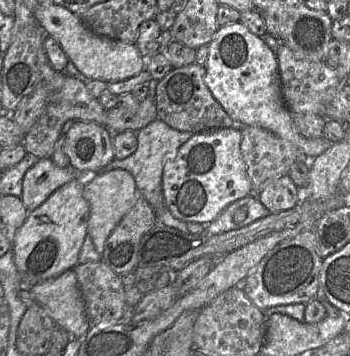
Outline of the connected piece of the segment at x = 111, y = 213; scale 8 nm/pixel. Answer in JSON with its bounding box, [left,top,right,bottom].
[80,169,140,255]

